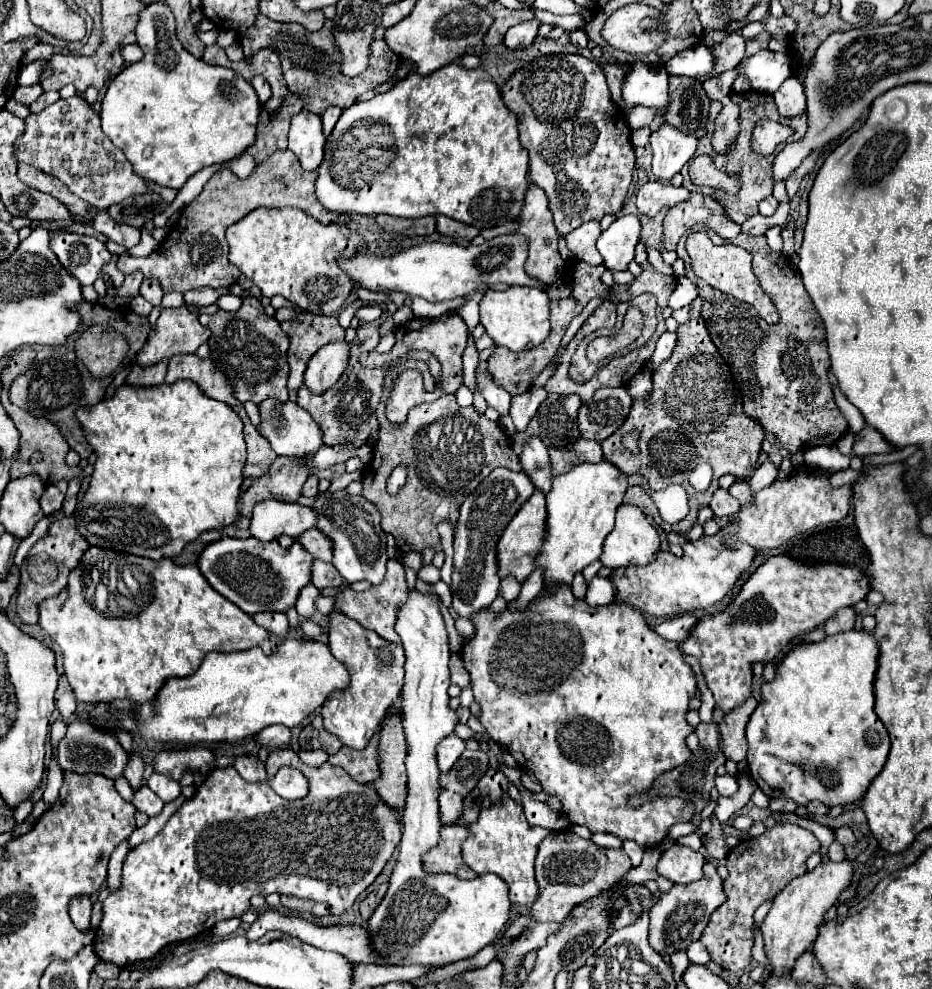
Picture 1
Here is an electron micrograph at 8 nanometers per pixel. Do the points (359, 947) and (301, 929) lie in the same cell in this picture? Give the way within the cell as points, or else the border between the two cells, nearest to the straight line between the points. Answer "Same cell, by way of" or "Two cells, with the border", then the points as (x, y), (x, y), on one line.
Same cell, by way of (330, 938)

